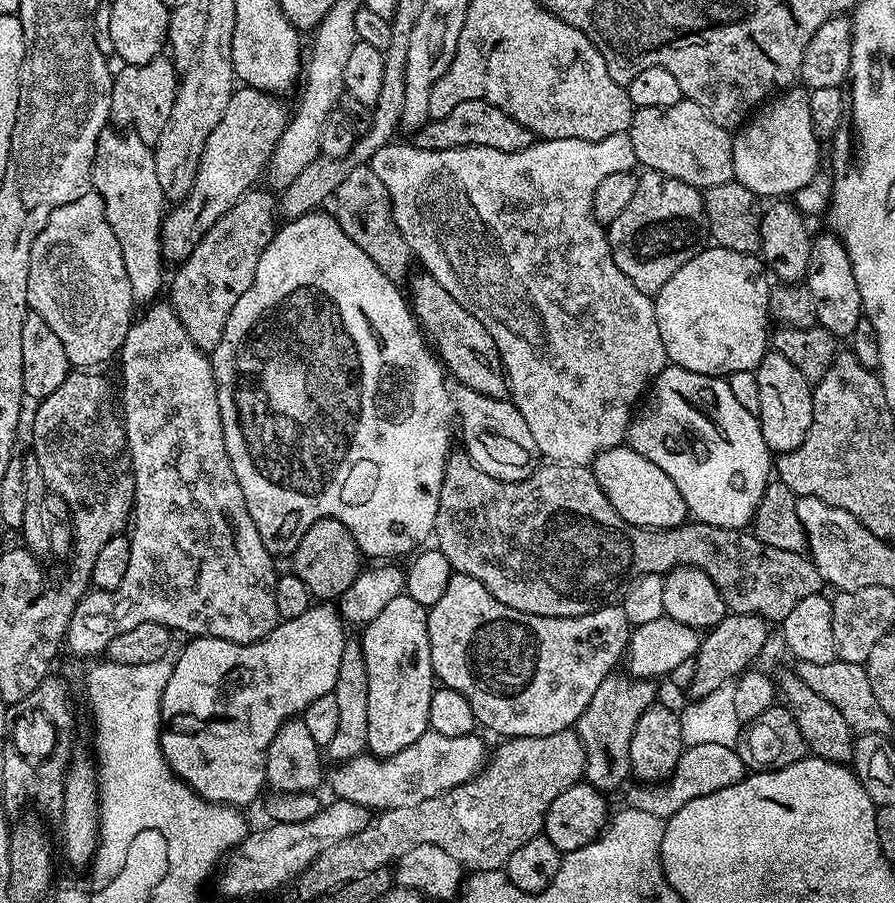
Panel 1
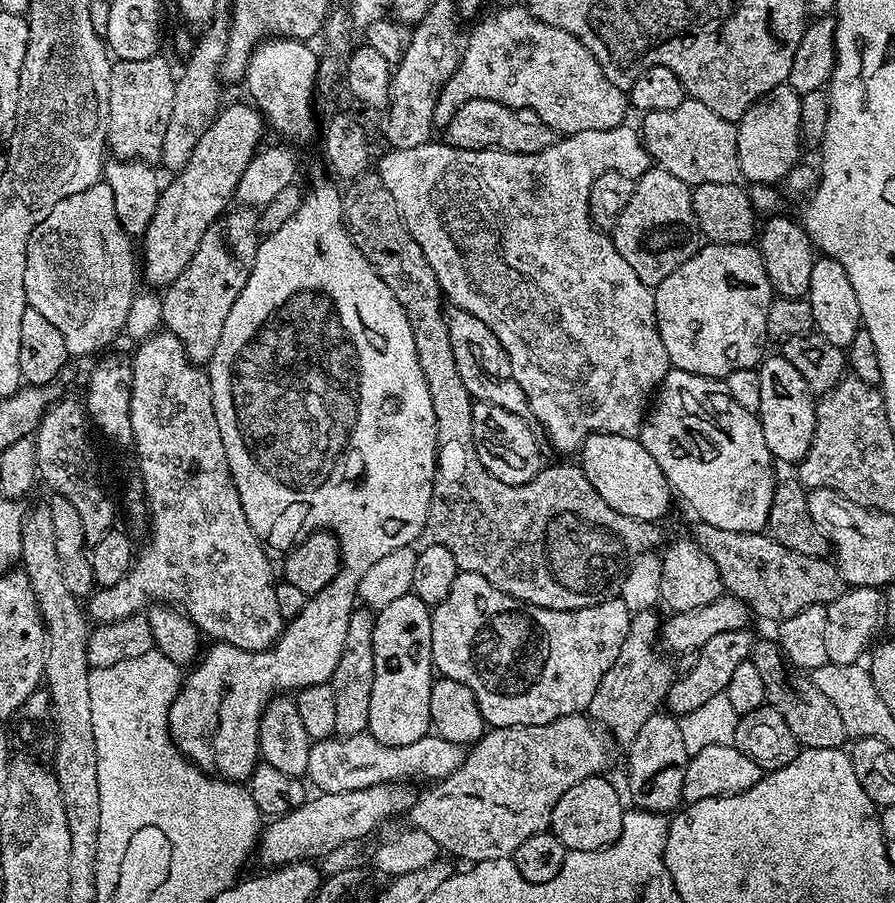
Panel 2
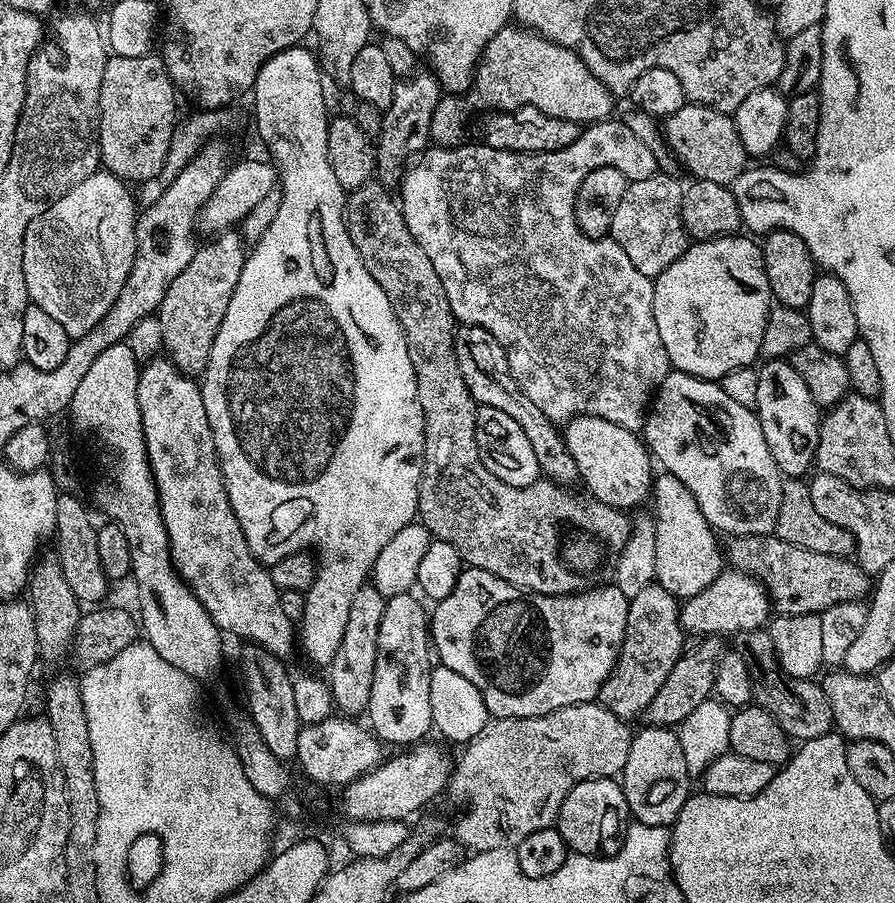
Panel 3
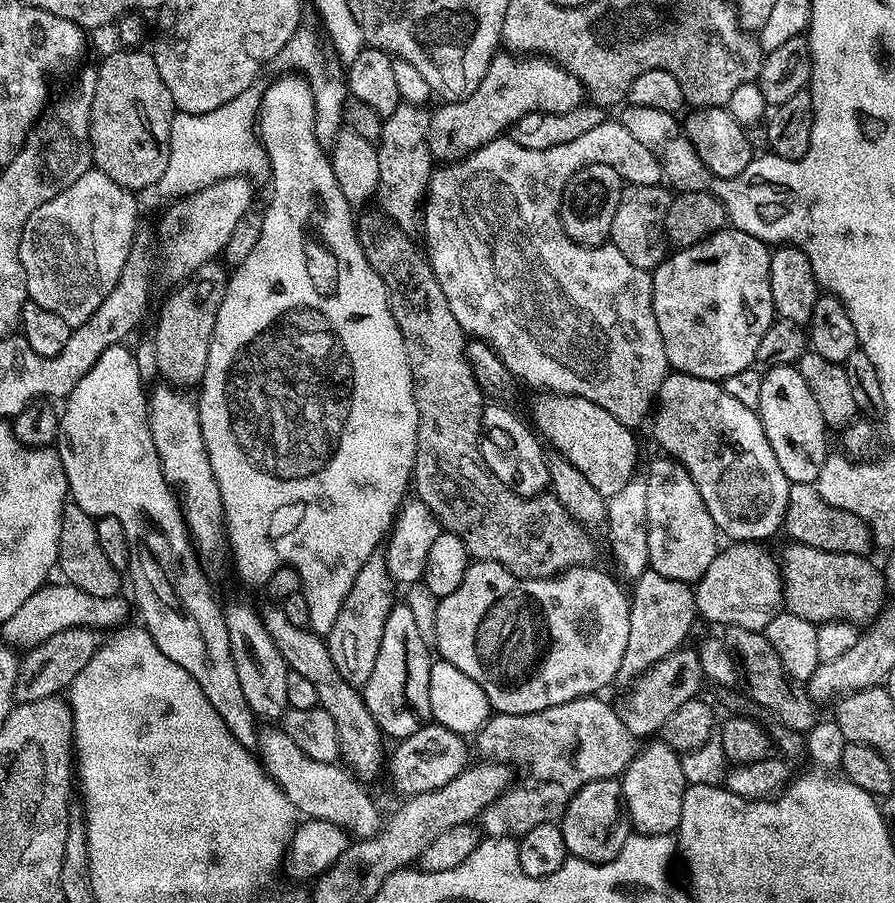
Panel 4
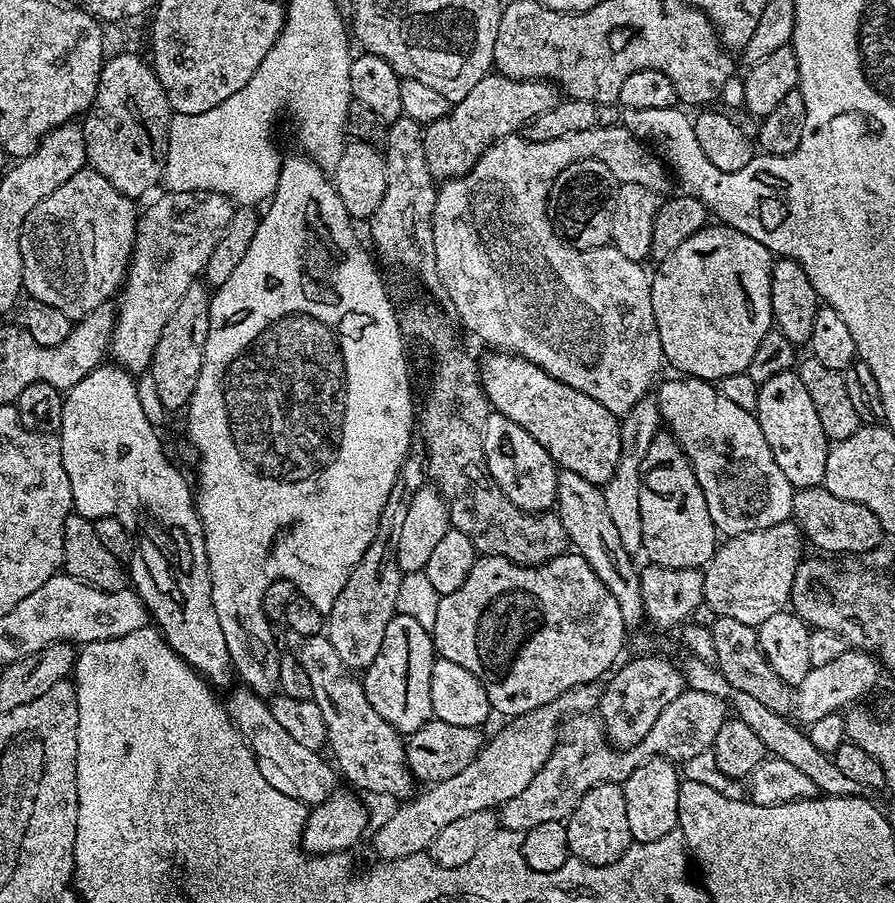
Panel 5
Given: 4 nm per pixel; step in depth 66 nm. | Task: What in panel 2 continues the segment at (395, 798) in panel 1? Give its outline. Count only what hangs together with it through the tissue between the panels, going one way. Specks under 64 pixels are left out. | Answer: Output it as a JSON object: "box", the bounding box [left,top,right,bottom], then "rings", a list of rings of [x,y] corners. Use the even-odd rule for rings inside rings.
{"box":[306,732,465,794],"rings":[[[359,732],[353,736],[333,734],[313,743],[306,776],[308,780],[312,779],[311,787],[316,787],[317,793],[330,794],[346,794],[346,790],[366,790],[379,784],[392,786],[397,782],[416,782],[412,780],[439,782],[458,770],[465,755],[465,749],[461,745],[446,741],[437,734],[423,736],[418,738],[418,742],[410,742],[406,746],[379,744],[367,732]]]}

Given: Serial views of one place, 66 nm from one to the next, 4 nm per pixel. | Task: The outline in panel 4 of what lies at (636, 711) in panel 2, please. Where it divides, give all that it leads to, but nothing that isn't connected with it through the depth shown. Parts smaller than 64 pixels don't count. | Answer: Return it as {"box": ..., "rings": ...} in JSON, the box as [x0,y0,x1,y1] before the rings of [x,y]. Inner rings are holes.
{"box":[615,570,697,685],"rings":[[[651,570],[641,574],[630,588],[630,639],[626,642],[626,654],[622,654],[622,666],[618,666],[615,683],[635,685],[649,668],[672,655],[687,641],[684,639],[689,639],[690,622],[697,619],[696,594],[689,585],[667,580]]]}

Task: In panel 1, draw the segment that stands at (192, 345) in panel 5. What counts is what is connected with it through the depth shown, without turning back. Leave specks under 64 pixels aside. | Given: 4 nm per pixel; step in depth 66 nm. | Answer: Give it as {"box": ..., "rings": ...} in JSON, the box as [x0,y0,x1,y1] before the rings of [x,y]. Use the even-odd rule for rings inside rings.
{"box":[170,191,278,354],"rings":[[[260,191],[247,192],[233,208],[226,210],[226,214],[222,214],[222,218],[218,218],[218,222],[214,222],[214,226],[206,230],[202,242],[198,242],[198,246],[194,246],[192,253],[177,267],[180,269],[177,270],[176,277],[173,280],[171,277],[170,303],[174,314],[178,314],[178,322],[186,326],[186,334],[190,334],[190,342],[194,342],[194,346],[198,346],[203,352],[209,354],[215,352],[218,342],[222,342],[222,334],[226,330],[226,318],[230,318],[230,310],[234,310],[234,302],[238,302],[238,298],[242,298],[242,294],[250,290],[254,282],[254,274],[258,270],[258,258],[262,250],[270,246],[272,237],[276,234],[278,227],[277,197],[271,191]]]}

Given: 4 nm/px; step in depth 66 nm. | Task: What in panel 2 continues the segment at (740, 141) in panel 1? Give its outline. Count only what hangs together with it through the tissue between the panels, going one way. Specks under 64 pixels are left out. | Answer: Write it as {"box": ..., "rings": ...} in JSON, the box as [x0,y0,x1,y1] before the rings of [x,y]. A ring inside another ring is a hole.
{"box":[736,82,801,186],"rings":[[[787,82],[770,90],[764,97],[749,106],[736,124],[740,175],[756,186],[772,186],[783,181],[788,171],[801,159],[800,148],[800,97]]]}

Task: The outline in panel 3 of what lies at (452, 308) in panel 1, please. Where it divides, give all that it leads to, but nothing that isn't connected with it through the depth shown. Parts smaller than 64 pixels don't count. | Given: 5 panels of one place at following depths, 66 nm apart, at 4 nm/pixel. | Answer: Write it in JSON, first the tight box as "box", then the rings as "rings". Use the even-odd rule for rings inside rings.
{"box":[456,324,579,486],"rings":[[[460,324],[456,329],[456,357],[458,370],[462,370],[462,378],[466,382],[466,390],[476,400],[477,405],[502,410],[509,418],[514,418],[518,426],[522,426],[522,434],[530,442],[534,450],[534,458],[538,458],[541,477],[555,481],[556,484],[572,486],[579,481],[578,465],[566,446],[561,429],[518,386],[514,374],[510,370],[510,362],[506,358],[506,350],[490,330],[477,324]]]}

